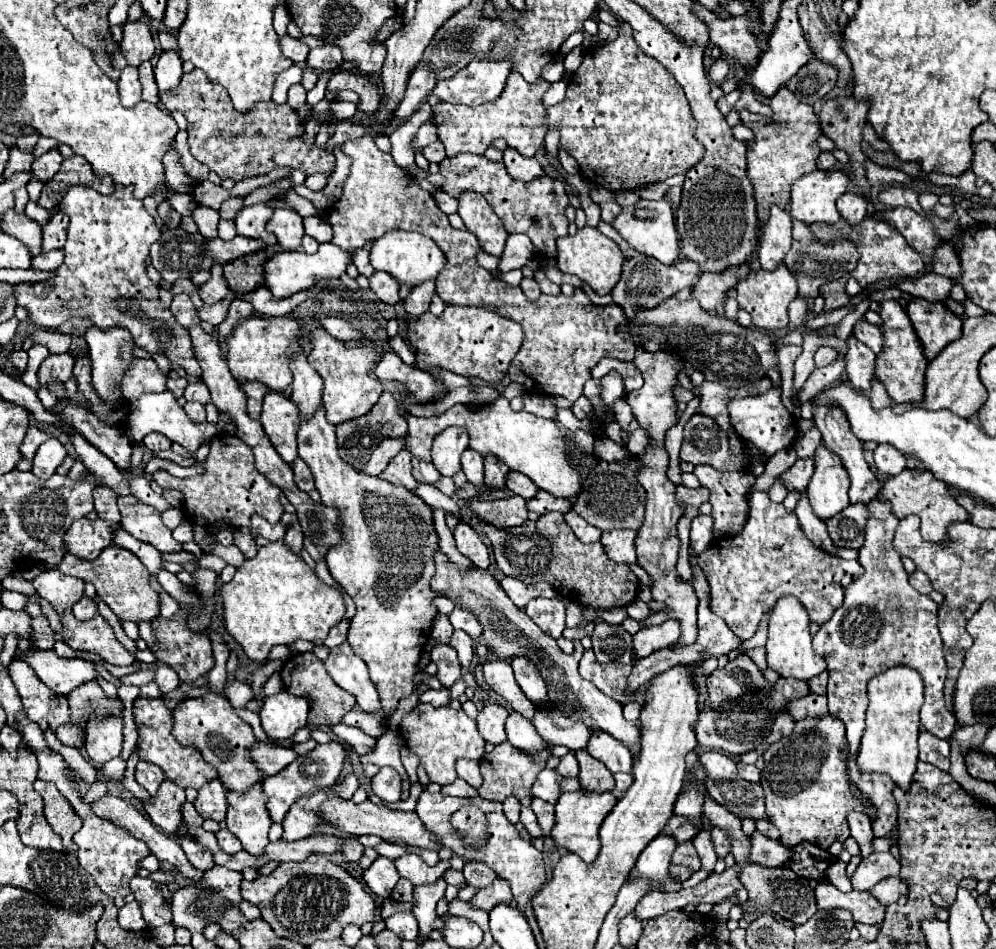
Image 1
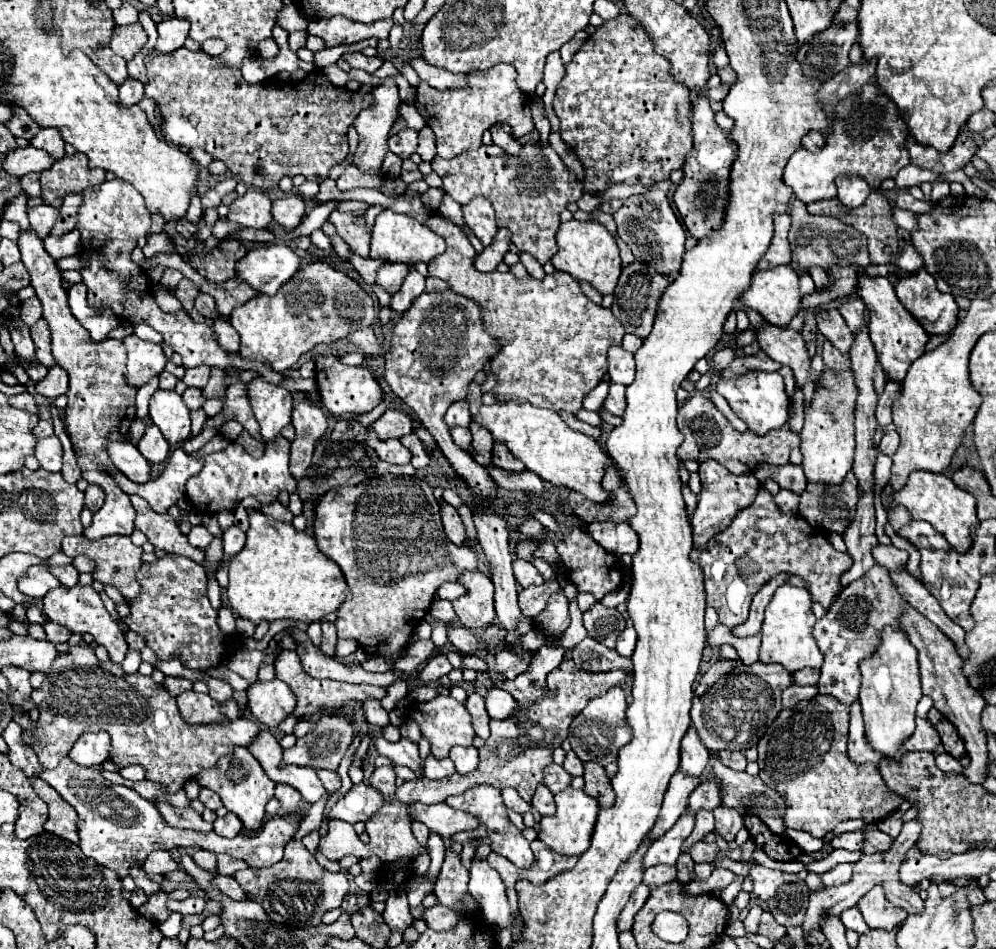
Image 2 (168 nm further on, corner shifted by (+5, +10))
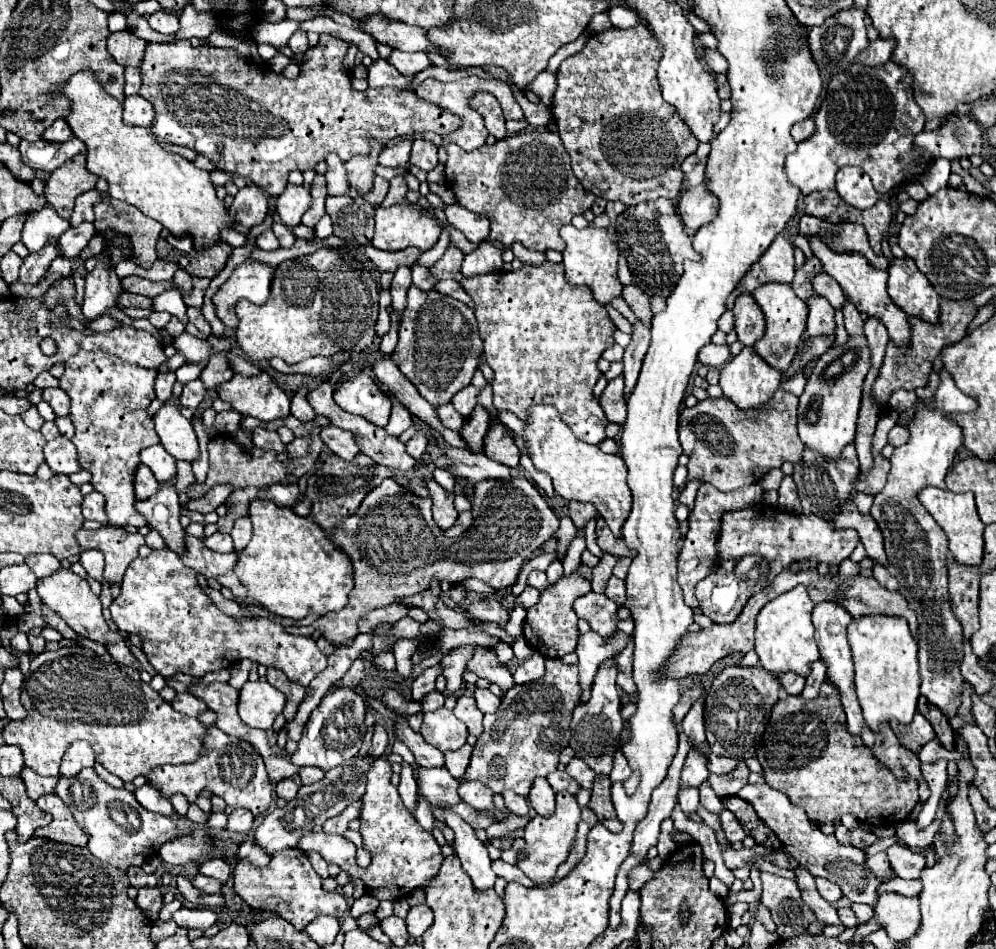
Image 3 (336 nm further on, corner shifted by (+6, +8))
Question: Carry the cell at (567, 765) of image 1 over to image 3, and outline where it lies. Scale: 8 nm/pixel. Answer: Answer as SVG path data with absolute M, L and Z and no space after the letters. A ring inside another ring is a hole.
M575 756L575 758L565 766L565 772L567 772L569 776L573 776L583 788L591 790L593 780L595 780L595 772L593 772L583 760L579 760L579 758Z

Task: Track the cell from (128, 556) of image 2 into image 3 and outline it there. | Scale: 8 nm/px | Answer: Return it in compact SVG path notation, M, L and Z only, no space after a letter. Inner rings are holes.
M103 526L99 530L79 530L75 534L81 550L101 550L105 554L105 580L121 584L127 566L137 558L139 546L145 544L141 534L129 534L123 528Z

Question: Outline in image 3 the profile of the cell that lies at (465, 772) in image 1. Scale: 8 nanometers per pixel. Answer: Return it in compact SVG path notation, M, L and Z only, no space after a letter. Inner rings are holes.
M465 744L463 748L455 750L455 752L445 752L445 768L449 770L449 774L453 778L461 778L469 766L471 760L471 752L473 748L469 744Z

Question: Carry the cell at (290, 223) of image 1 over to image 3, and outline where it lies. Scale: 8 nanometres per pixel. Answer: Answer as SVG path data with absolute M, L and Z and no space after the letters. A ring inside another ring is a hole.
M287 184L285 192L277 198L277 214L281 222L289 228L295 228L301 222L301 216L311 206L311 194L305 186Z

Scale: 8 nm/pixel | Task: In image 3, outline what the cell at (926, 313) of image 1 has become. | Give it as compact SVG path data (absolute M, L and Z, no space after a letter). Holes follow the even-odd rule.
M895 258L889 266L889 296L907 314L935 324L941 316L939 296L913 260Z

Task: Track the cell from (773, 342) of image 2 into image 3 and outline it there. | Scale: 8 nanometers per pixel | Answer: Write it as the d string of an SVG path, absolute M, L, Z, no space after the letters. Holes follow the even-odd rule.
M741 294L733 306L735 332L745 346L753 346L765 334L765 316L751 294Z

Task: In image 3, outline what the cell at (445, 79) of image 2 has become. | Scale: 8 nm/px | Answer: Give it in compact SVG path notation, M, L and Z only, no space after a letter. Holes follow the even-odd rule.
M393 50L389 56L389 64L393 64L403 76L415 76L427 68L431 68L431 60L427 58L425 52L401 52L401 50Z

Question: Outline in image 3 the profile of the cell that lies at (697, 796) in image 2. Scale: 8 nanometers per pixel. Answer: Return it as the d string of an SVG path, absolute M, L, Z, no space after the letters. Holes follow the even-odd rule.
M739 762L739 766L733 772L729 772L729 774L723 774L723 776L711 774L707 778L707 784L723 800L727 796L735 796L741 790L741 786L747 784L747 776L749 776L749 770L747 770L745 762Z

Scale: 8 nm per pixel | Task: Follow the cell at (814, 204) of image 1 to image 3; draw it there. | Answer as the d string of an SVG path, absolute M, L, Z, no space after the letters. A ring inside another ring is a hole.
M887 62L877 68L867 68L867 66L851 66L845 72L839 72L837 76L831 78L827 86L825 100L815 114L815 136L799 142L797 150L787 156L785 160L785 174L793 186L801 190L803 196L811 192L821 192L821 190L835 190L835 174L841 166L859 166L869 174L875 190L879 194L889 192L895 184L903 182L909 177L922 175L931 162L929 152L922 153L917 157L917 146L913 146L913 138L923 130L925 118L921 114L921 108L917 106L913 98L913 88L911 88L911 74L897 66L895 62Z

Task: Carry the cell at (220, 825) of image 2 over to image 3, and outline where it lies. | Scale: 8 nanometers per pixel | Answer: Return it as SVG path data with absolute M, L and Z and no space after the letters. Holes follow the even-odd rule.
M237 808L229 814L229 820L227 820L227 826L225 830L229 832L249 832L251 826L253 826L253 814L245 808Z

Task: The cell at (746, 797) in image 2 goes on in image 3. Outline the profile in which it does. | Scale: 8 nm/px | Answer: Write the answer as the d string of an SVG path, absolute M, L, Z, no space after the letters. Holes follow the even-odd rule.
M765 782L745 784L737 796L743 798L745 802L749 802L755 808L757 816L777 834L777 838L783 842L783 846L787 846L787 854L791 854L799 862L801 868L809 870L813 876L821 876L821 878L837 882L841 886L843 894L851 902L863 902L863 904L869 904L869 906L873 906L877 902L875 890L881 882L877 882L877 878L867 872L863 850L859 850L855 846L843 846L843 844L837 842L835 836L825 836L807 818L803 808L793 806L785 794L781 794L779 790L773 790Z

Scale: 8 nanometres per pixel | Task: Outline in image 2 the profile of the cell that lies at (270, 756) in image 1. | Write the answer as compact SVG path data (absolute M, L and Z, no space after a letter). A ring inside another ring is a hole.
M72 646L68 652L58 652L50 674L40 688L32 690L30 698L40 710L40 718L32 730L22 732L22 742L34 748L42 768L54 770L84 732L104 730L112 738L108 758L118 770L138 764L146 770L150 782L162 784L168 792L180 792L186 780L208 766L216 766L218 758L236 746L248 746L260 730L258 722L248 718L224 724L186 724L176 700L164 686L140 672L124 674L122 666L112 660L100 662L90 646Z

